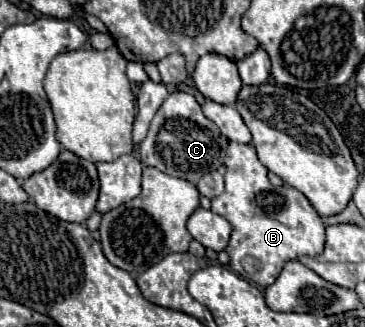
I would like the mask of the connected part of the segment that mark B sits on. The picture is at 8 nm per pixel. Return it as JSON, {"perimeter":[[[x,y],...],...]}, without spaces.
{"perimeter":[[[231,141],[225,149],[223,163],[227,167],[225,191],[211,201],[211,211],[225,217],[233,227],[225,251],[229,253],[229,265],[235,273],[251,283],[267,287],[277,279],[285,261],[301,255],[315,257],[321,253],[325,245],[325,225],[321,215],[301,191],[289,185],[271,185],[267,177],[269,171],[257,159],[251,143],[241,145]]]}

